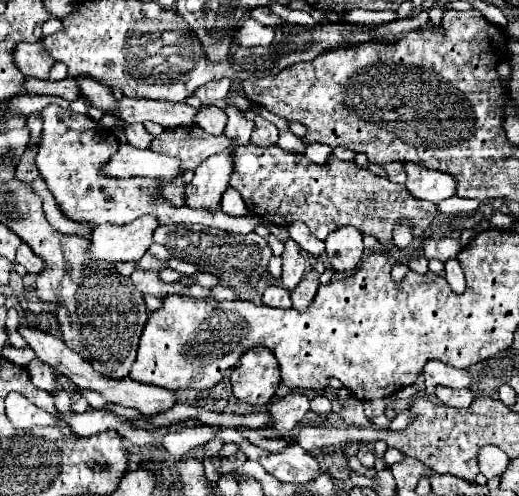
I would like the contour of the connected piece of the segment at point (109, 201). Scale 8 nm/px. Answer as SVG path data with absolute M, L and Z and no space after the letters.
M47 105L43 111L43 141L37 153L37 167L41 177L45 179L49 191L55 197L59 209L71 219L83 225L91 225L91 229L103 223L125 225L135 221L137 217L153 213L161 225L169 223L201 223L207 227L225 229L231 233L251 233L257 225L263 225L259 217L229 217L223 211L205 211L205 209L189 209L175 207L167 203L161 195L161 181L157 179L111 179L101 173L101 167L117 153L119 141L113 131L101 127L101 123L91 117L79 115L71 109L61 109L59 105Z

